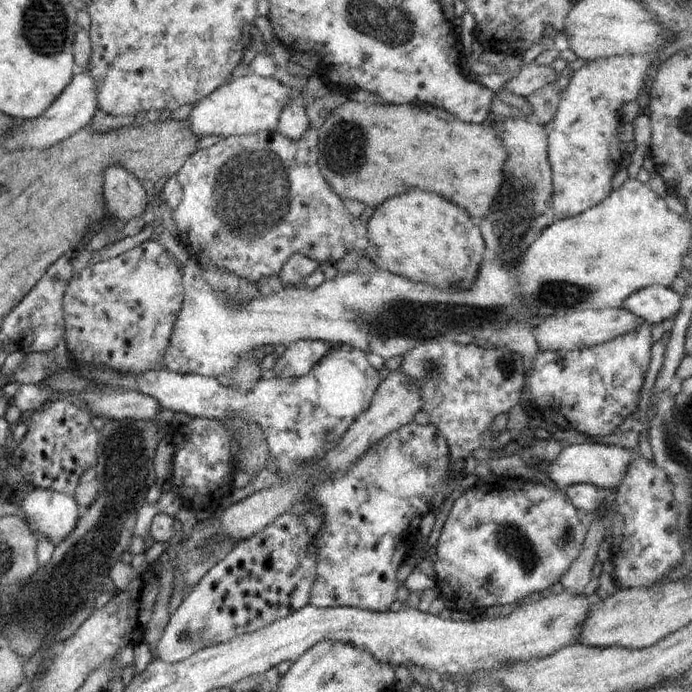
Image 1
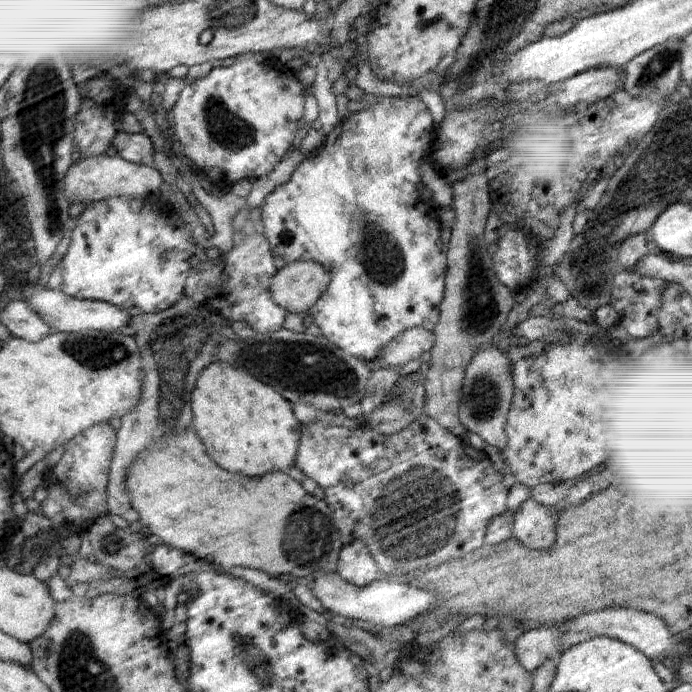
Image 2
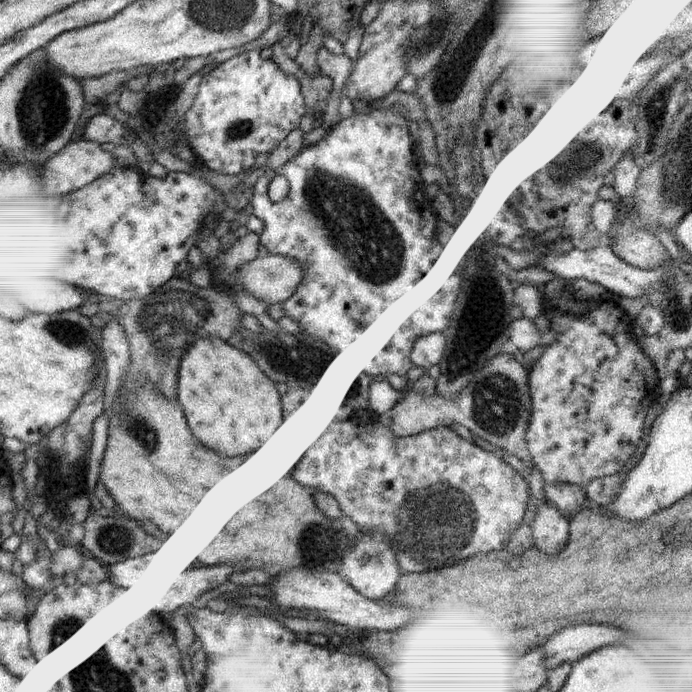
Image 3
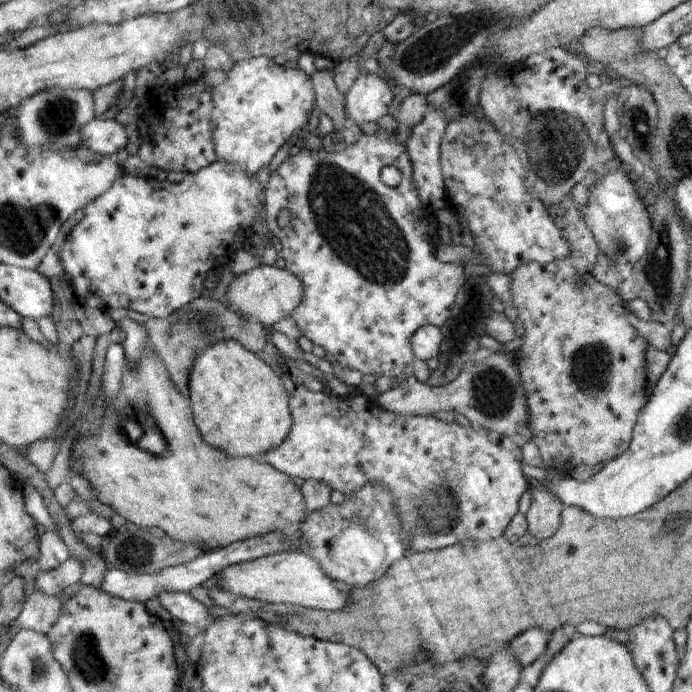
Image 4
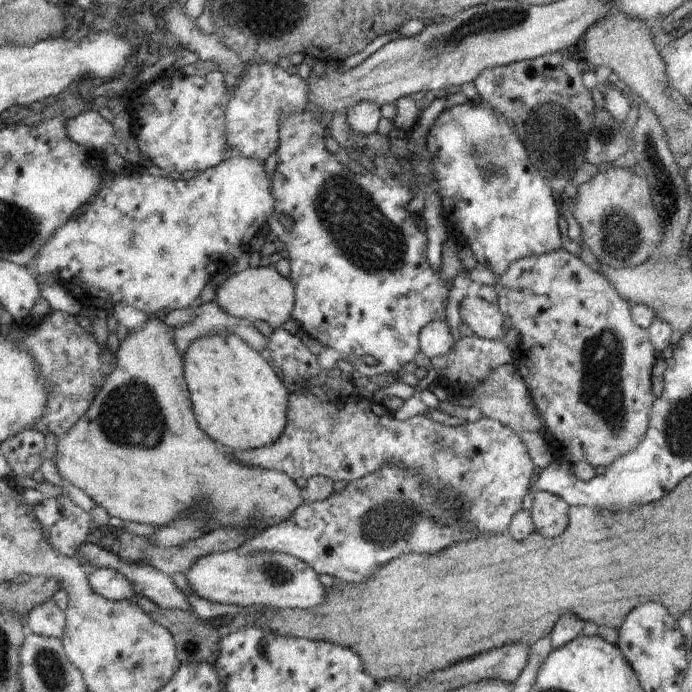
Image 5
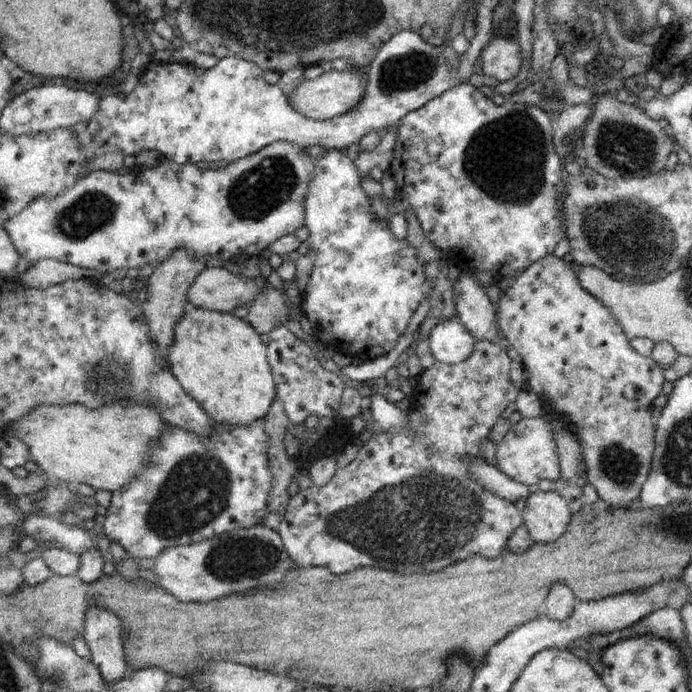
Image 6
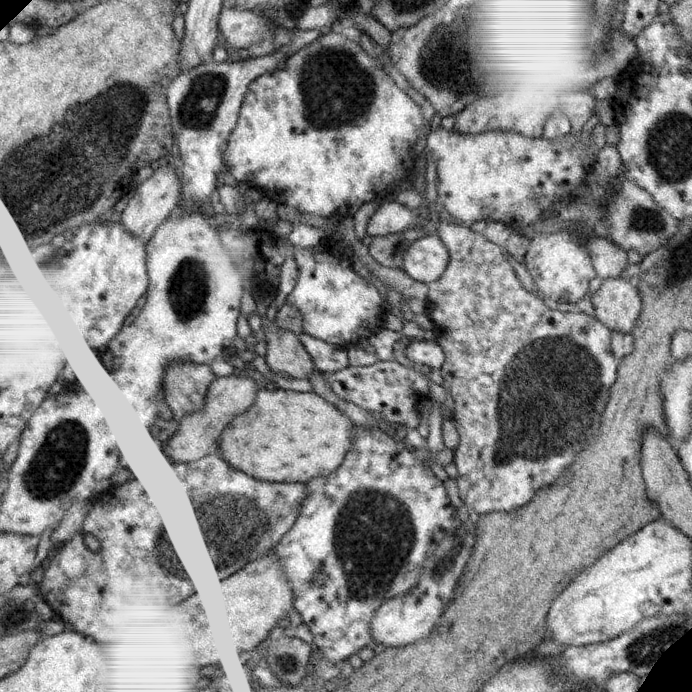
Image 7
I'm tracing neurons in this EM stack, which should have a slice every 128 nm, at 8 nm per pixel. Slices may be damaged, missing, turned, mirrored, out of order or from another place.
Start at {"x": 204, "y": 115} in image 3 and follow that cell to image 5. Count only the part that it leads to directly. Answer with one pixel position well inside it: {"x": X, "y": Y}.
{"x": 253, "y": 117}

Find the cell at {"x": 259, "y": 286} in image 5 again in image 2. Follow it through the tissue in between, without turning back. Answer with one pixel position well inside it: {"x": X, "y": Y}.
{"x": 297, "y": 288}

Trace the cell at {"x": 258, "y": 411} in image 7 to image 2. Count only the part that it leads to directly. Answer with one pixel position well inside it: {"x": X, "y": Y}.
{"x": 250, "y": 429}

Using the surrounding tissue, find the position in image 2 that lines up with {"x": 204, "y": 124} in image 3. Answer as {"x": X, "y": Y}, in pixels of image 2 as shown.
{"x": 211, "y": 131}

